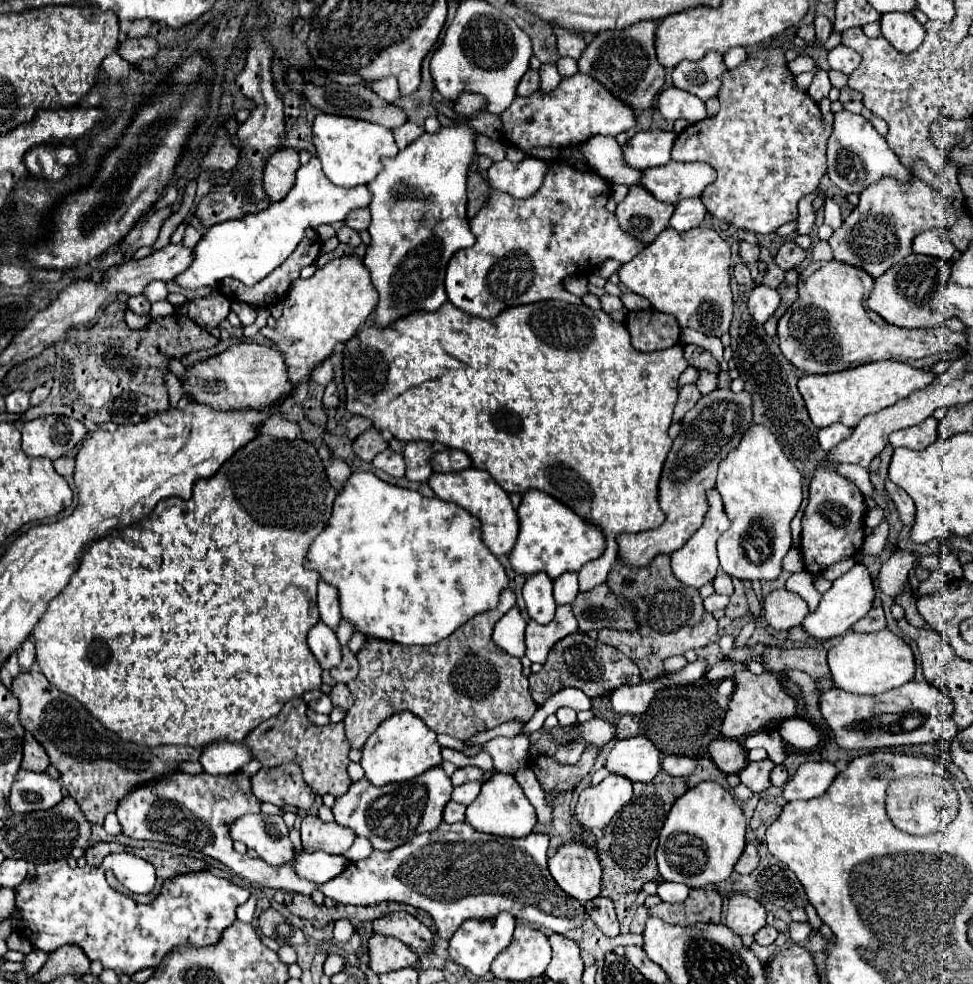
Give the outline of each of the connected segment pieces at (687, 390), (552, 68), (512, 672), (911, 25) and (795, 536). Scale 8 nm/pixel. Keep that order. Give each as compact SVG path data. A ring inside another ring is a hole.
M684 385L678 393L678 401L674 407L674 421L680 421L684 417L684 413L696 405L698 397L700 397L700 393L698 393L696 385Z
M544 63L542 67L540 67L540 79L542 79L542 91L544 93L550 93L552 89L556 89L558 87L558 83L560 83L560 73L558 73L558 69L556 69L556 63Z
M504 589L500 595L498 609L480 613L478 617L472 617L458 629L458 633L452 633L446 641L430 647L402 647L386 641L366 641L362 651L358 653L360 661L360 673L356 679L348 683L348 689L354 697L352 709L344 717L346 725L346 739L352 749L362 749L366 739L378 729L378 725L392 717L398 711L412 711L418 717L424 719L424 723L436 731L446 733L450 737L456 737L460 741L466 741L486 729L494 729L506 721L520 721L526 723L532 719L536 711L536 703L532 695L528 693L528 679L522 675L522 663L516 657L510 657L498 649L492 641L492 629L496 621L508 613L506 609L512 609L516 605L516 597L512 589Z
M886 13L882 15L882 35L902 53L912 53L924 41L924 27L912 13Z
M800 509L796 513L796 517L792 519L792 547L798 547L800 545L800 531L802 531L802 517L804 517L804 511Z

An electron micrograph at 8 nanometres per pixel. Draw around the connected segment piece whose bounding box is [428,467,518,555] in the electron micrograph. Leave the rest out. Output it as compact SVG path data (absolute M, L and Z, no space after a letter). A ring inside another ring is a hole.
M468 467L458 473L432 473L428 479L434 495L444 501L452 501L464 507L468 513L480 519L482 525L482 541L494 555L508 555L514 547L512 543L518 537L518 515L508 499L508 493L500 489L500 485L490 477L490 473L482 469Z

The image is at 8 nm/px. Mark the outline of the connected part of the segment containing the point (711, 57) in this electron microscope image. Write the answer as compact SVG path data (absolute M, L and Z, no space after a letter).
M708 53L702 61L682 61L672 69L672 79L678 89L684 89L706 101L718 95L722 73L726 71L720 53Z

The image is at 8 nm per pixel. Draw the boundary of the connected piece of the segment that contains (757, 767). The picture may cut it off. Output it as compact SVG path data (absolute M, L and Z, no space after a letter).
M764 759L764 761L758 761L758 763L748 763L746 769L742 769L738 773L740 781L752 789L754 793L762 793L770 787L770 771L774 769L774 763L770 759Z

